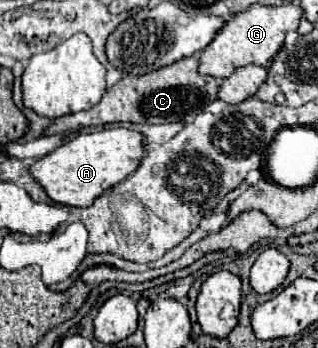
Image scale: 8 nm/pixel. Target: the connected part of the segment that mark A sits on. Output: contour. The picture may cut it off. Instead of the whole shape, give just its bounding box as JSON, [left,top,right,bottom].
[30,128,144,206]

